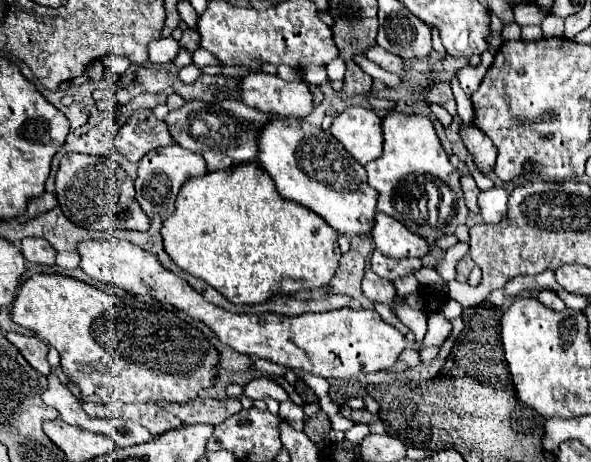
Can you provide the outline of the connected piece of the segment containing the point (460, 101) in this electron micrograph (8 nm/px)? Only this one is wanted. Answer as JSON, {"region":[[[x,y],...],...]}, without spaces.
{"region":[[[452,78],[452,80],[450,80],[450,86],[452,86],[452,92],[454,92],[458,116],[460,116],[462,120],[466,120],[466,122],[472,122],[472,120],[474,120],[474,108],[472,108],[470,98],[468,98],[468,96],[464,94],[464,90],[460,88],[458,78]]]}

